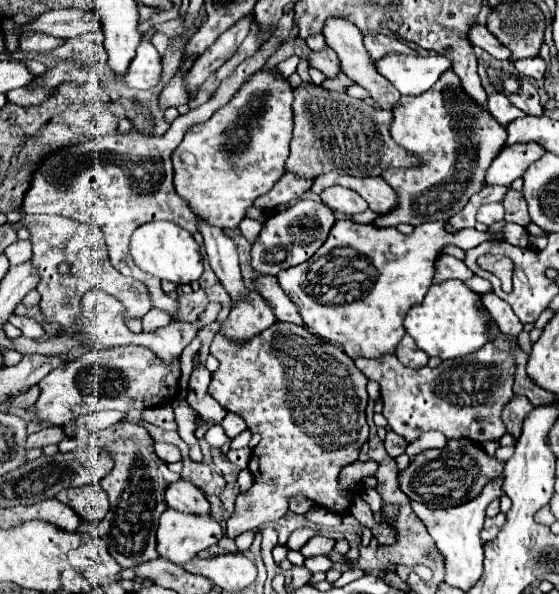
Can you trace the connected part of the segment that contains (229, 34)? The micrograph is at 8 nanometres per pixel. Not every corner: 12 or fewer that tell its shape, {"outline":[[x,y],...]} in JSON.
{"outline":[[253,16],[227,28],[195,60],[187,86],[191,96],[225,64],[251,30]]}

